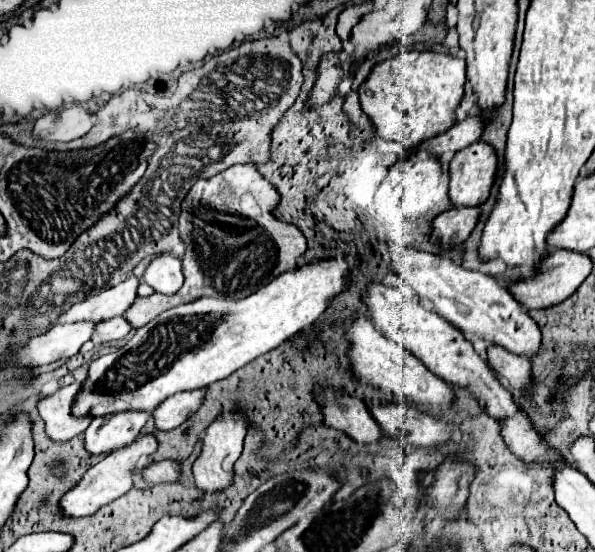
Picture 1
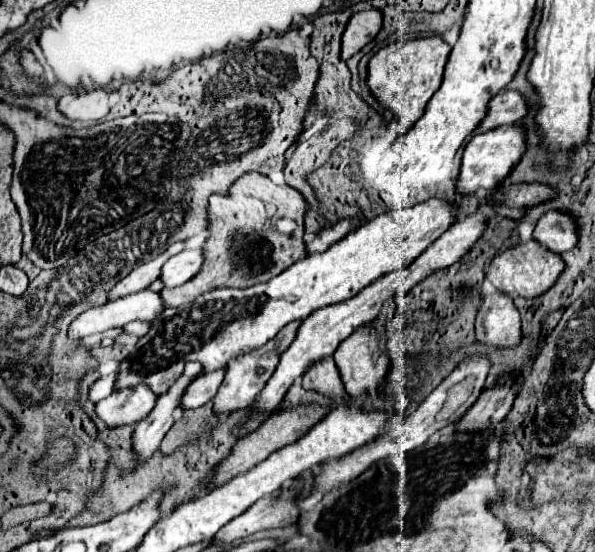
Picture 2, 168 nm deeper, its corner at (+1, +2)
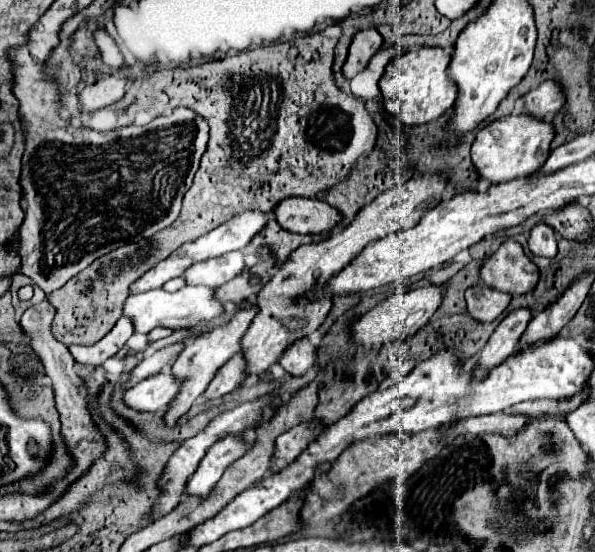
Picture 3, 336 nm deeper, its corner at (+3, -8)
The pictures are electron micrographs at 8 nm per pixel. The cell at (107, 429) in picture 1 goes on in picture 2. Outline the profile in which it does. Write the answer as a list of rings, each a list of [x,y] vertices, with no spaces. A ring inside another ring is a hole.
[[[147,385],[119,389],[97,403],[97,415],[109,427],[135,425],[155,407],[155,399],[157,395]]]

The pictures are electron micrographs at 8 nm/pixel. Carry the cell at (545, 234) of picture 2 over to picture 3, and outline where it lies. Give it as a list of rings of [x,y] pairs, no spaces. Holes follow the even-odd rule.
[[[539,223],[531,229],[531,237],[529,237],[529,249],[533,255],[537,257],[555,257],[557,255],[557,239],[555,239],[555,231],[545,225]]]

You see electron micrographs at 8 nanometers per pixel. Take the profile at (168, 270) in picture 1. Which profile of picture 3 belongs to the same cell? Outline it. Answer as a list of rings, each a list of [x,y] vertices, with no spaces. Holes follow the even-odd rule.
[[[231,251],[227,255],[215,257],[215,259],[205,259],[205,263],[195,263],[185,271],[185,281],[187,285],[203,285],[203,287],[219,287],[233,279],[237,273],[241,273],[245,267],[243,253],[241,251]]]

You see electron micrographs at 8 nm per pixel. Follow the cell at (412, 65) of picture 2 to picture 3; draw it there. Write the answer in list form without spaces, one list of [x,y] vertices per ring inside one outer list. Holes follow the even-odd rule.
[[[421,47],[419,51],[407,51],[405,55],[391,59],[379,81],[385,111],[407,127],[425,125],[449,111],[457,99],[457,87],[447,77],[449,61],[451,55],[441,47]]]

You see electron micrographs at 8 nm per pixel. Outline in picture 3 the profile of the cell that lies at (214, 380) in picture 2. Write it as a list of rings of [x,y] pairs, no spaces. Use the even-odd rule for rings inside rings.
[[[237,353],[233,359],[229,359],[219,371],[217,375],[213,377],[213,381],[209,383],[207,391],[203,393],[203,401],[211,401],[211,399],[217,399],[217,397],[223,397],[231,391],[235,391],[241,383],[241,379],[245,379],[245,361],[243,357]]]

